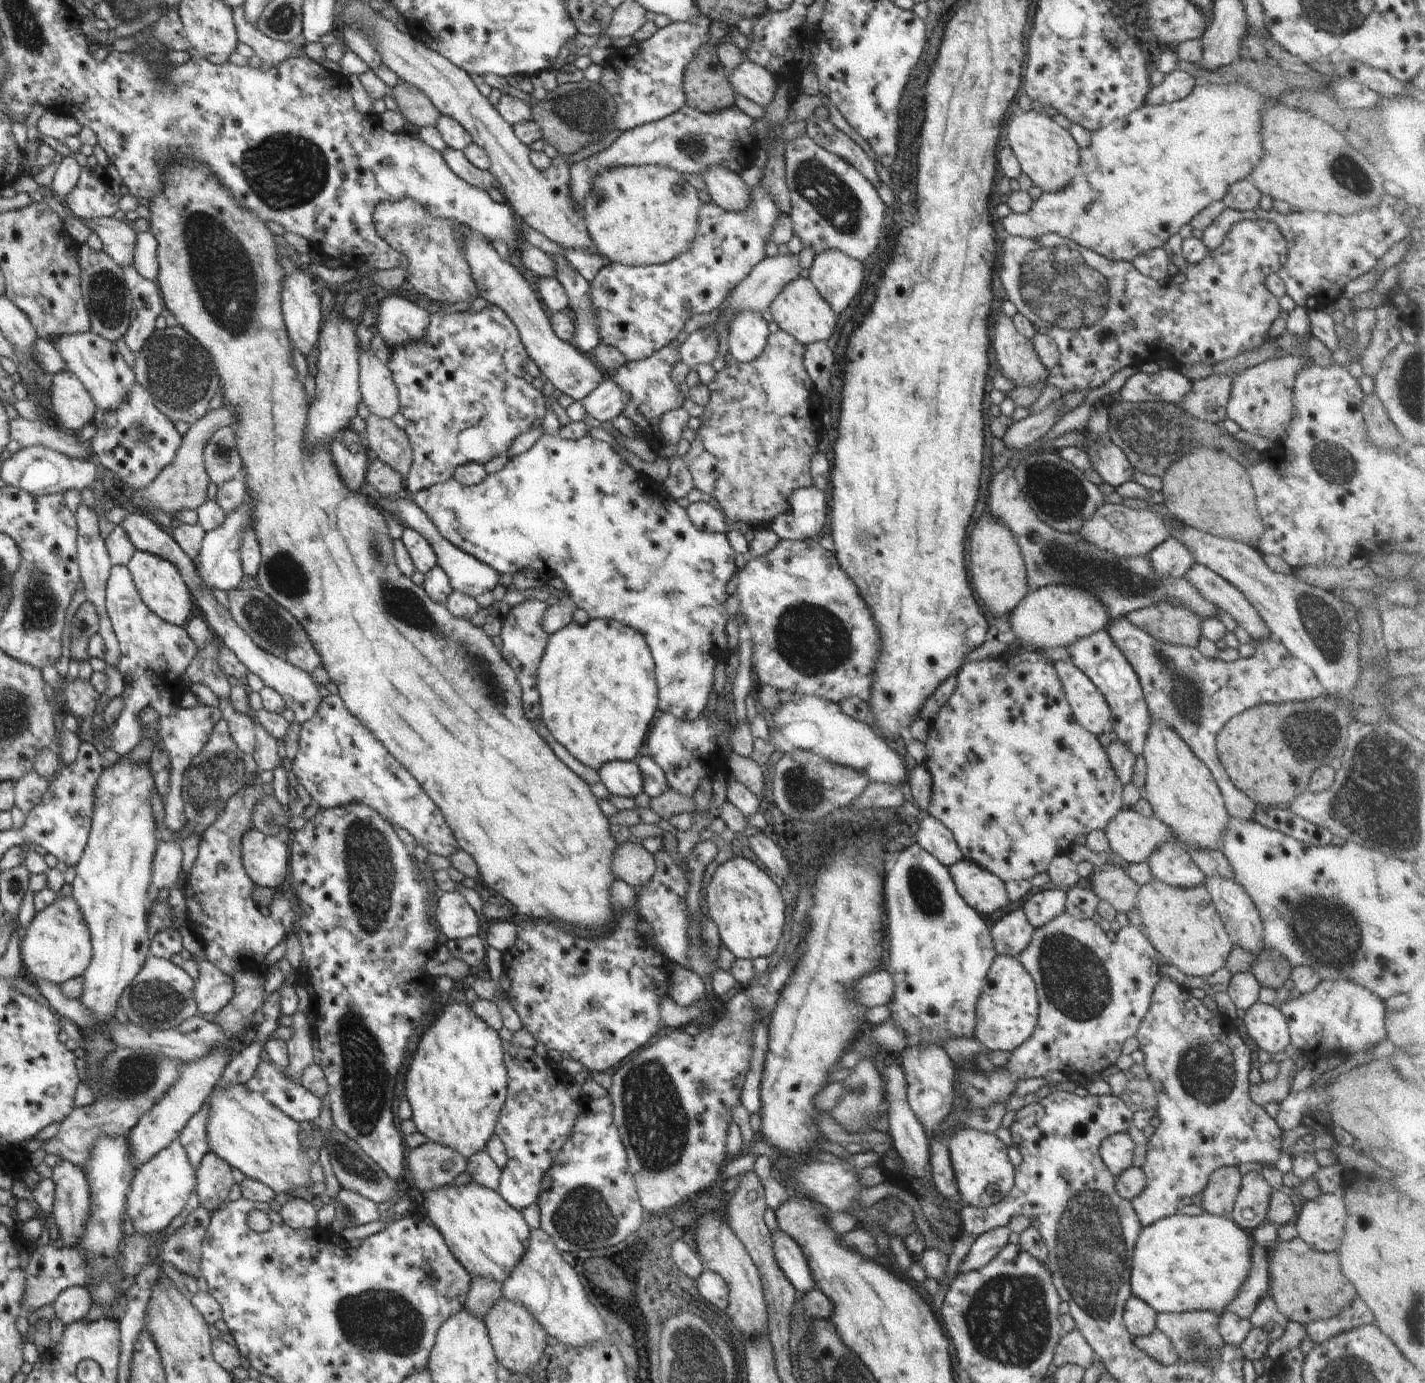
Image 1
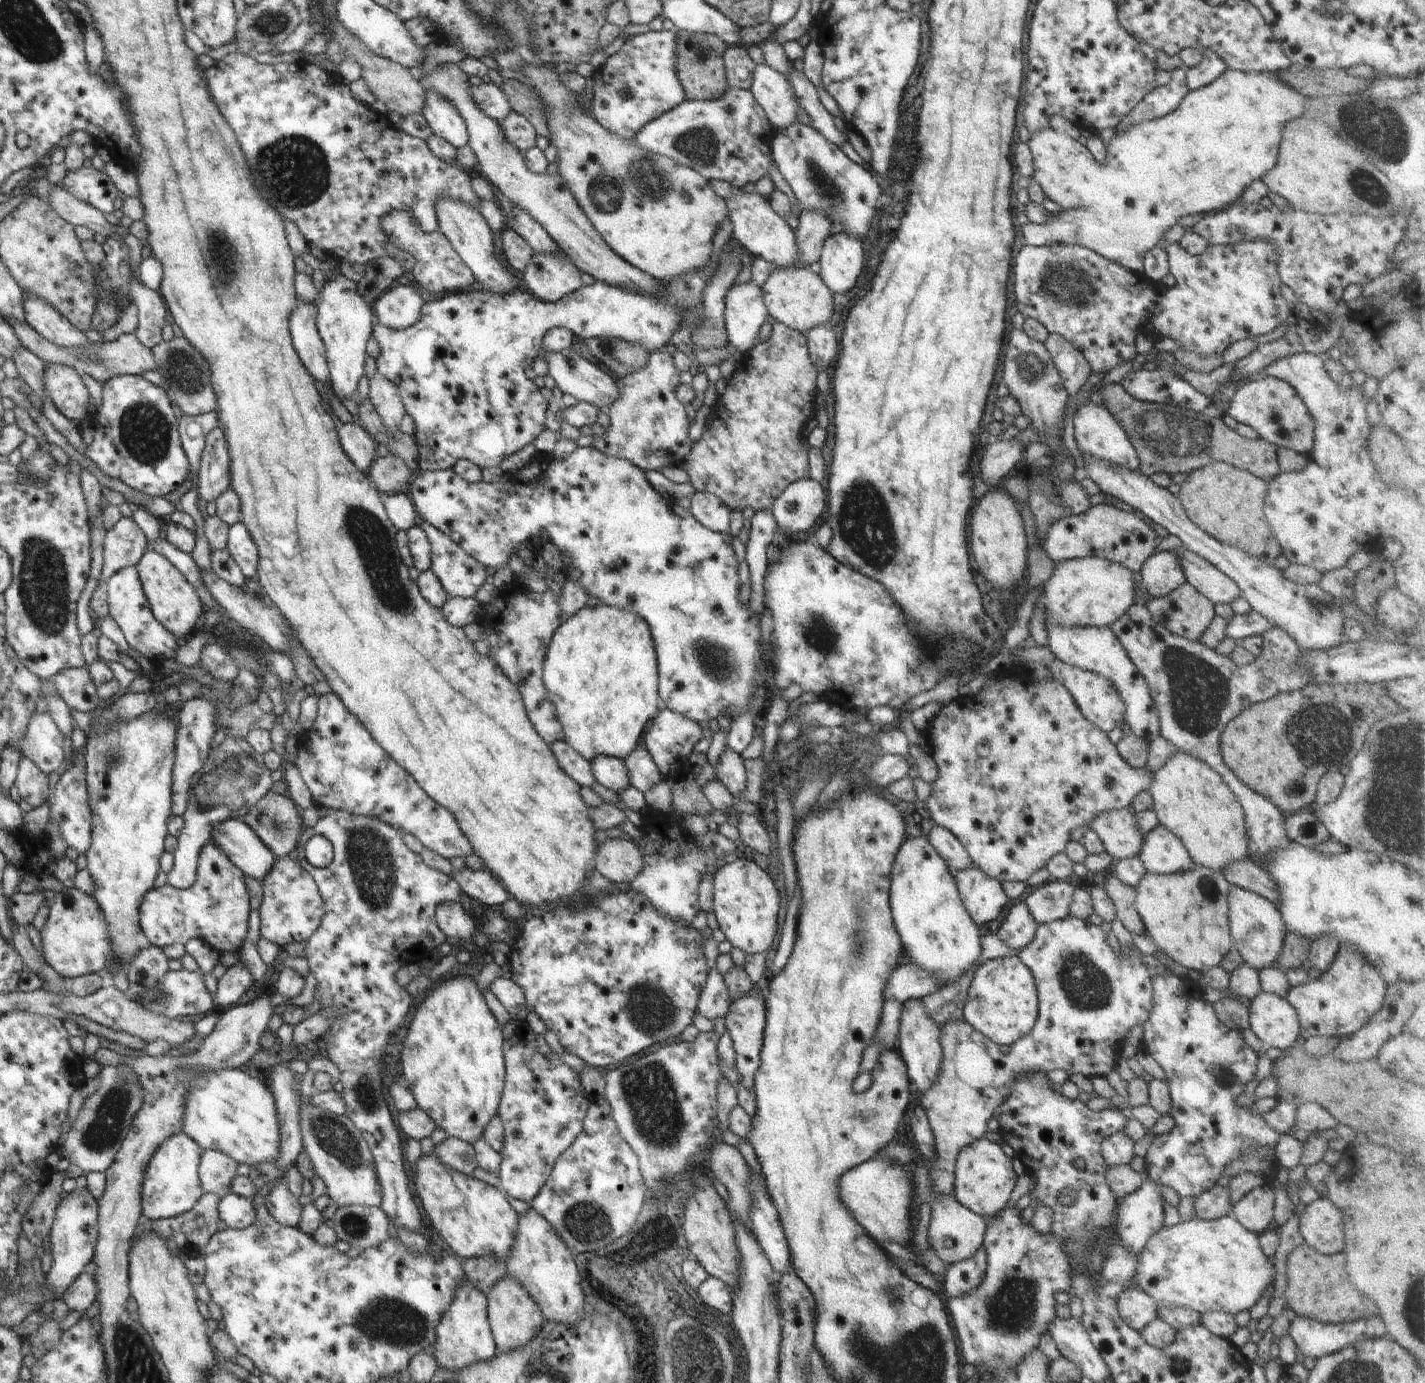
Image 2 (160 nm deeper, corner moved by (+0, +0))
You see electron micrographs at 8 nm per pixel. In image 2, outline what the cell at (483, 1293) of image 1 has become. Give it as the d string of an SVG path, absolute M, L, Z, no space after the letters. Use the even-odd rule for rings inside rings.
M487 1256L478 1258L460 1258L465 1276L473 1282L485 1295L490 1287L507 1274L507 1262L504 1259Z

